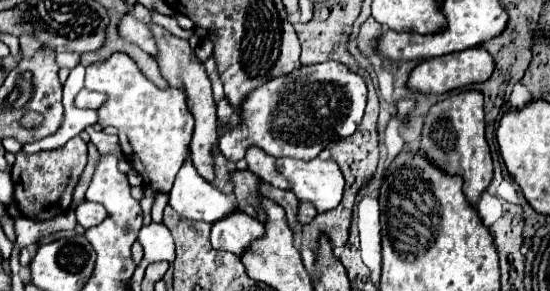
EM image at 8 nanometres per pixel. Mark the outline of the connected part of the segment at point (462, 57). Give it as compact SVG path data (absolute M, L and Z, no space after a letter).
M472 47L472 49L464 49L464 51L456 51L450 55L442 55L442 57L432 57L426 61L420 61L408 75L408 89L412 93L446 93L446 91L454 91L460 87L466 87L470 83L480 83L486 81L492 75L492 57L480 49L480 47Z

